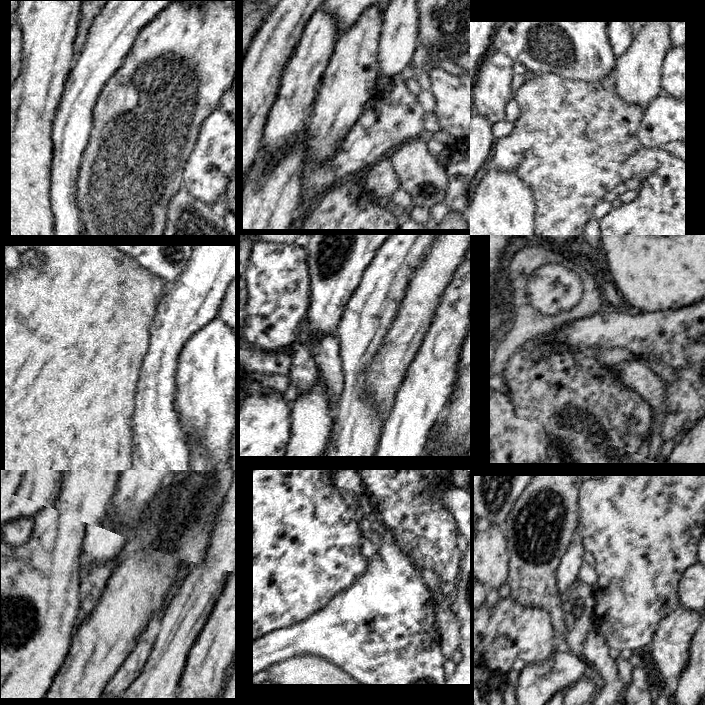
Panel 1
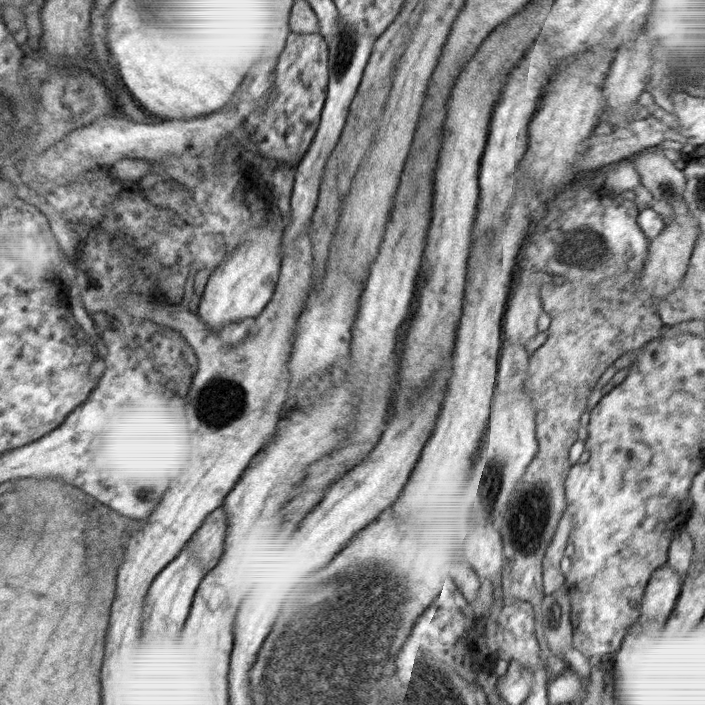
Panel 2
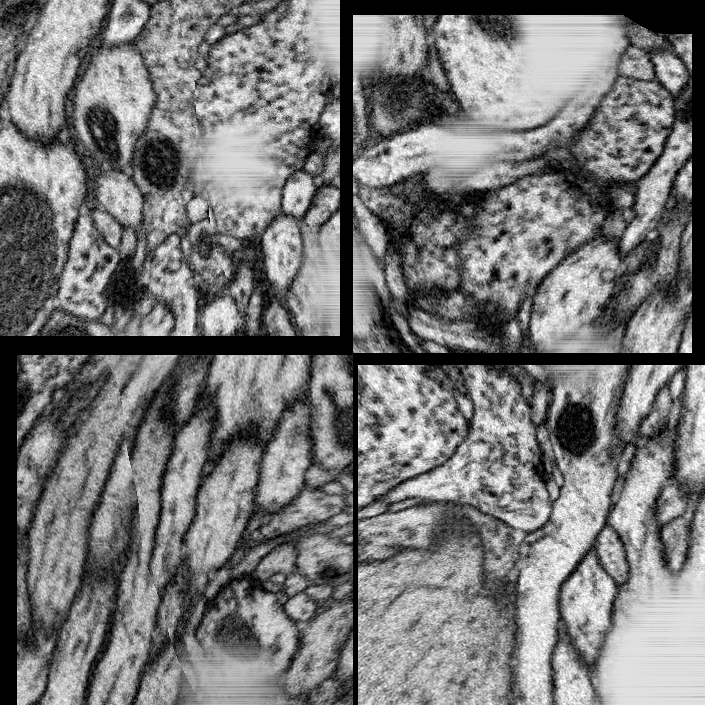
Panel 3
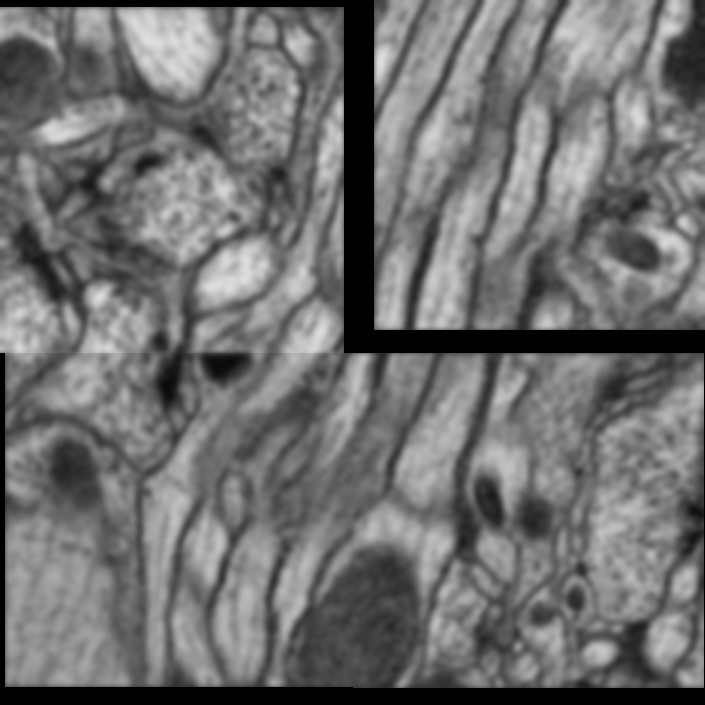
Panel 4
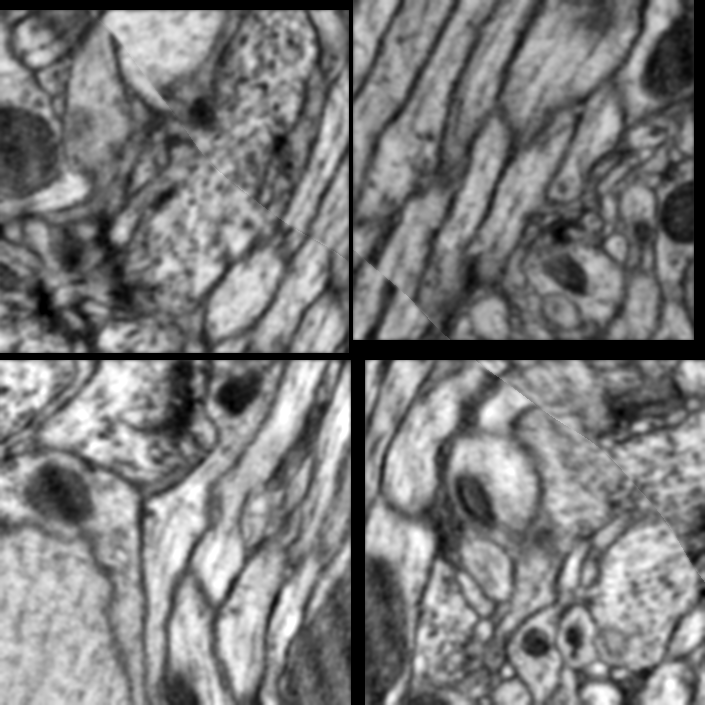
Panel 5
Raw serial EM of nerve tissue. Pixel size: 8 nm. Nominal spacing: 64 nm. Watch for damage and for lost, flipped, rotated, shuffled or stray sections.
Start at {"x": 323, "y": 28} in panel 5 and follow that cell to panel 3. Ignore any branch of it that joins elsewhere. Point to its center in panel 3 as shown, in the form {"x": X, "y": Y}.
{"x": 670, "y": 73}

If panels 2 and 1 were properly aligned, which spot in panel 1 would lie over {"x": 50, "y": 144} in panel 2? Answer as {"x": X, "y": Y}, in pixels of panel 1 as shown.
{"x": 531, "y": 336}

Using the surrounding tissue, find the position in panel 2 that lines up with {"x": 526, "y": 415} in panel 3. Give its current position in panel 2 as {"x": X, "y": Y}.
{"x": 162, "y": 383}

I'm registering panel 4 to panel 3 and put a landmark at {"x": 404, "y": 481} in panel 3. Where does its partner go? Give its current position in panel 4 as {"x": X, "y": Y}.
{"x": 18, "y": 386}

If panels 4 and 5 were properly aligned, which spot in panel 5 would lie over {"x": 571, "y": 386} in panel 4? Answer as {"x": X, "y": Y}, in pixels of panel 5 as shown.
{"x": 570, "y": 392}

